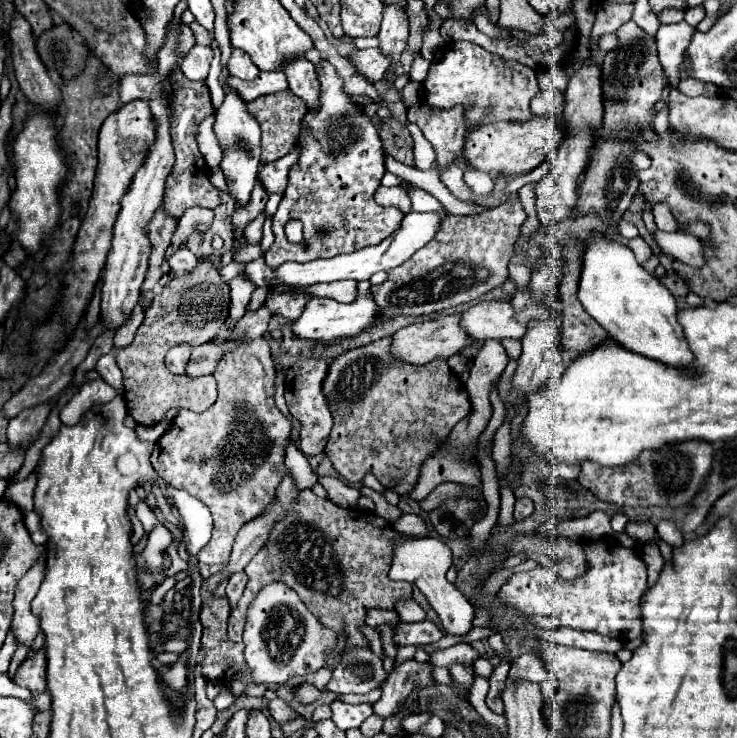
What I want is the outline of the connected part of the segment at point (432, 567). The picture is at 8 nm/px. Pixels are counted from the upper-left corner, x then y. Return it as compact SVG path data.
M401 538L395 544L395 562L391 566L391 580L405 580L417 586L429 600L431 608L439 614L439 620L449 636L465 636L473 628L473 604L447 582L445 572L451 566L451 550L449 546L439 538Z

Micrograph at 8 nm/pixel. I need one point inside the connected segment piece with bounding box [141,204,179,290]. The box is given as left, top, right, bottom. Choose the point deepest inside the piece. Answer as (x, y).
(160, 229)

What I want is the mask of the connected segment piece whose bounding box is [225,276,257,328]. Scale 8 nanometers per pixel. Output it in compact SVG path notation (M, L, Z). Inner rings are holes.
M237 276L237 278L229 280L229 288L231 288L231 304L229 304L229 316L225 320L225 328L233 326L237 320L241 320L241 316L245 314L245 308L249 304L249 298L257 286L251 284L251 280L247 276Z

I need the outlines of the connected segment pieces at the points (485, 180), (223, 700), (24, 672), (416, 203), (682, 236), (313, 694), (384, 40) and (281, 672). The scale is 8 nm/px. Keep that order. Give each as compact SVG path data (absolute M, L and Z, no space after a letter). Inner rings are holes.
M460 163L460 166L463 168L463 172L465 172L465 176L463 176L465 184L467 184L475 194L481 194L481 196L491 194L491 190L493 190L493 178L491 178L489 174L479 172L479 170L475 170L475 168L469 168L463 163Z
M224 688L213 700L214 706L218 711L223 711L232 705L236 700L236 697L233 695L232 691L229 688Z
M39 650L39 652L31 654L31 658L27 658L19 666L19 670L15 674L15 684L27 686L35 694L41 694L47 688L45 674L47 674L47 656L45 656L45 650Z
M413 186L409 190L409 198L411 198L413 210L417 210L417 212L439 212L439 210L445 210L437 198L433 198L431 194L427 194L425 190L421 190L417 186Z
M657 232L655 236L657 246L661 248L663 254L667 254L671 260L679 260L687 266L693 268L703 268L705 266L705 254L703 254L703 244L695 236L691 238L685 232Z
M299 684L293 688L293 692L301 704L311 704L317 698L321 698L321 694L323 694L323 690L317 690L313 684Z
M389 4L383 10L383 22L379 32L379 48L393 60L391 66L399 64L399 56L407 46L409 36L409 16L403 6Z
M269 584L255 596L247 610L243 644L249 672L237 676L231 684L231 690L237 696L243 696L247 684L251 682L287 682L289 678L317 672L325 666L327 654L335 648L335 636L337 634L329 626L323 626L307 610L307 606L299 600L297 592L283 584ZM247 678L251 678L251 682Z

